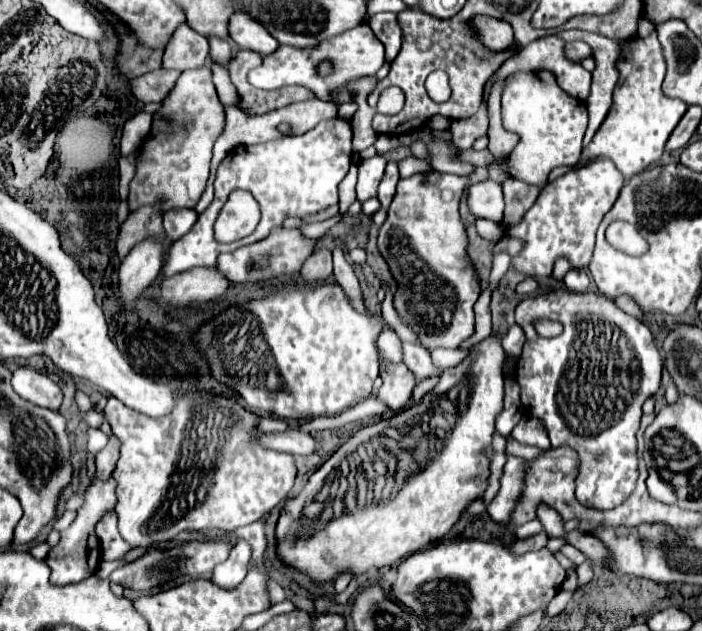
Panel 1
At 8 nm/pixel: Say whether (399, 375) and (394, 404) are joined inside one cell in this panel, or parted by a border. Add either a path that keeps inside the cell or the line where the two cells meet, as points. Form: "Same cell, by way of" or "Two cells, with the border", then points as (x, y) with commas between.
Same cell, by way of (399, 390)

